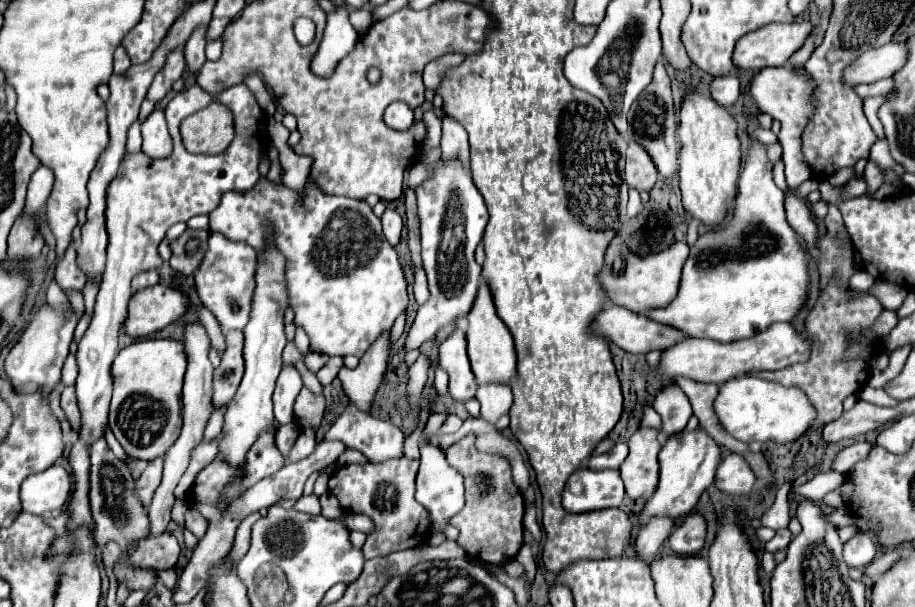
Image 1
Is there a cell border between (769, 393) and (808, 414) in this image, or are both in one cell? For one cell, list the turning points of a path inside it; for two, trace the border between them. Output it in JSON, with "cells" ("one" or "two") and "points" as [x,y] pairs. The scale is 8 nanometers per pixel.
{"cells":"one","points":[[789,400]]}

